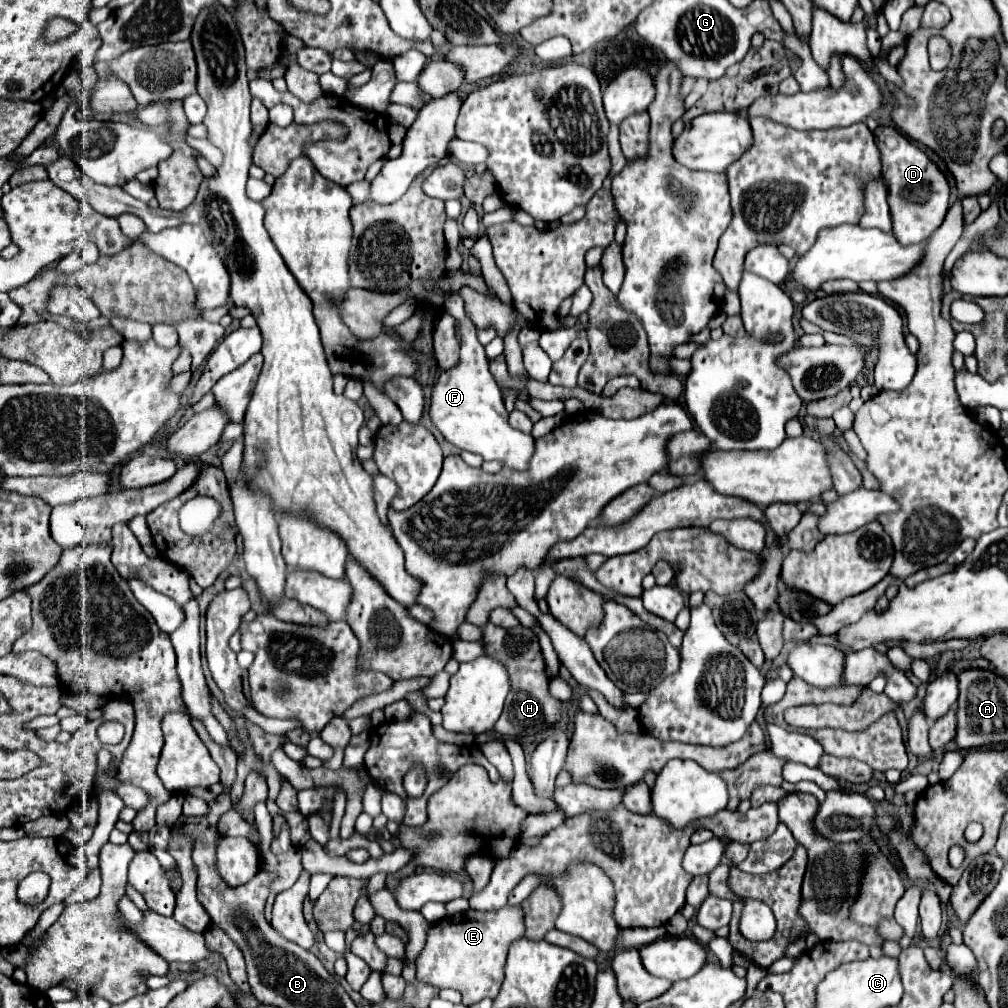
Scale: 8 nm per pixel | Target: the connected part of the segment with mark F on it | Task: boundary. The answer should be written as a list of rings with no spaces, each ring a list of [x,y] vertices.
[[[450,295],[444,301],[444,313],[456,319],[460,333],[460,363],[442,373],[434,385],[430,401],[432,423],[440,429],[444,439],[458,449],[478,453],[484,461],[500,461],[502,467],[510,471],[526,471],[536,449],[534,437],[510,427],[500,387],[488,371],[488,359],[478,341],[476,325],[464,309],[464,299],[460,295]]]

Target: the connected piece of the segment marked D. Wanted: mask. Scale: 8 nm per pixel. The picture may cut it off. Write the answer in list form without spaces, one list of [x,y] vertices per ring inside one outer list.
[[[880,125],[876,127],[874,137],[880,149],[882,177],[886,181],[888,205],[894,221],[894,229],[892,229],[894,237],[902,245],[924,241],[924,237],[930,237],[944,221],[950,203],[950,183],[946,175],[938,169],[938,165],[922,149],[918,149],[908,137],[904,137],[898,129]]]

